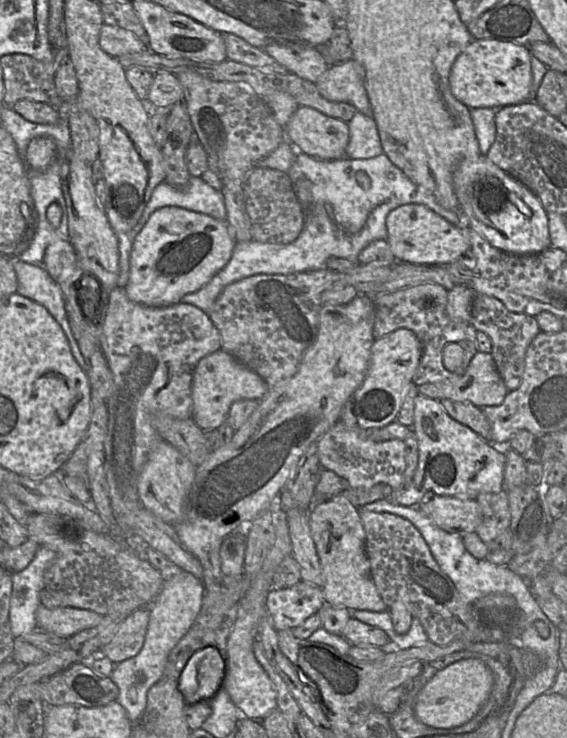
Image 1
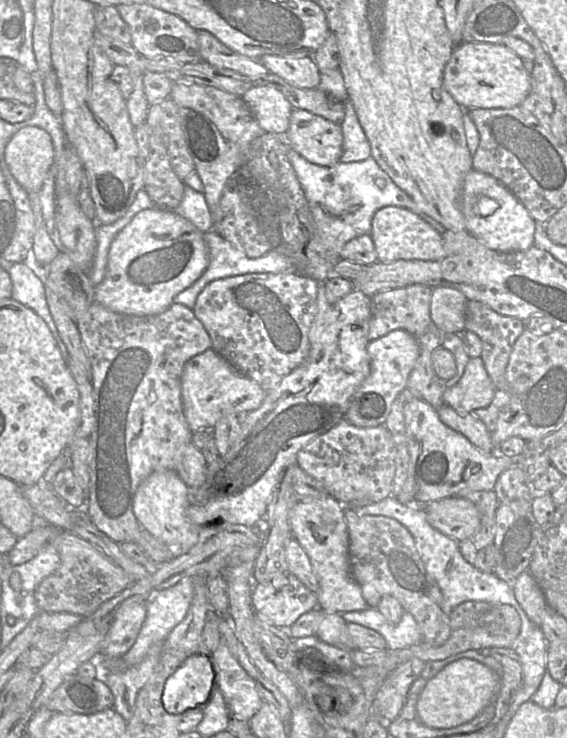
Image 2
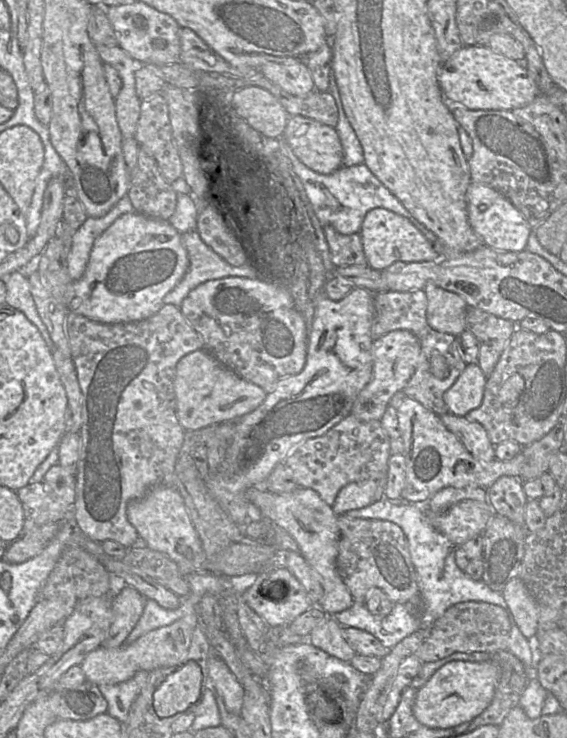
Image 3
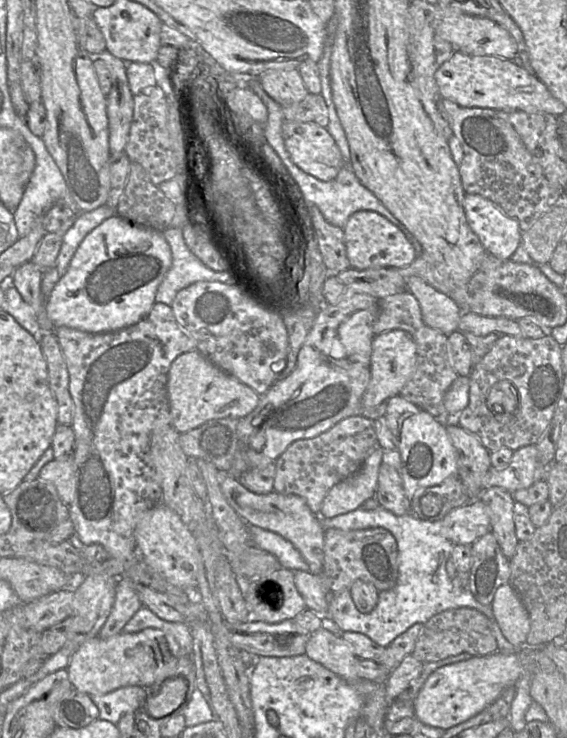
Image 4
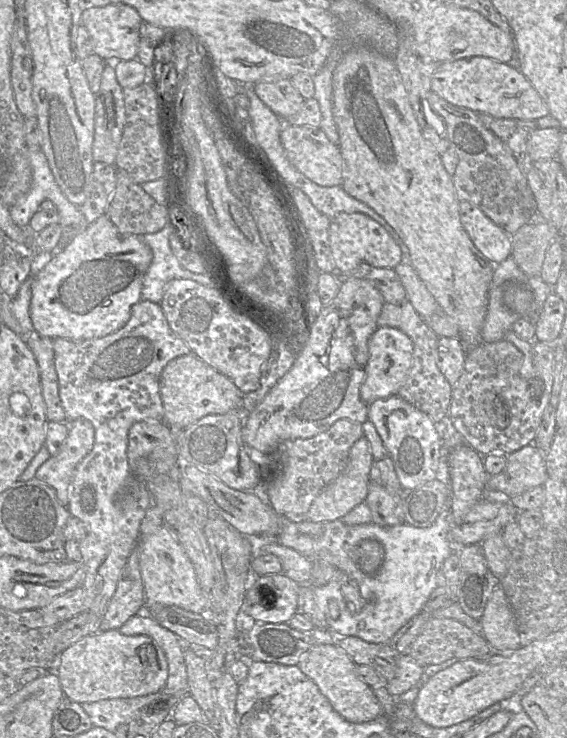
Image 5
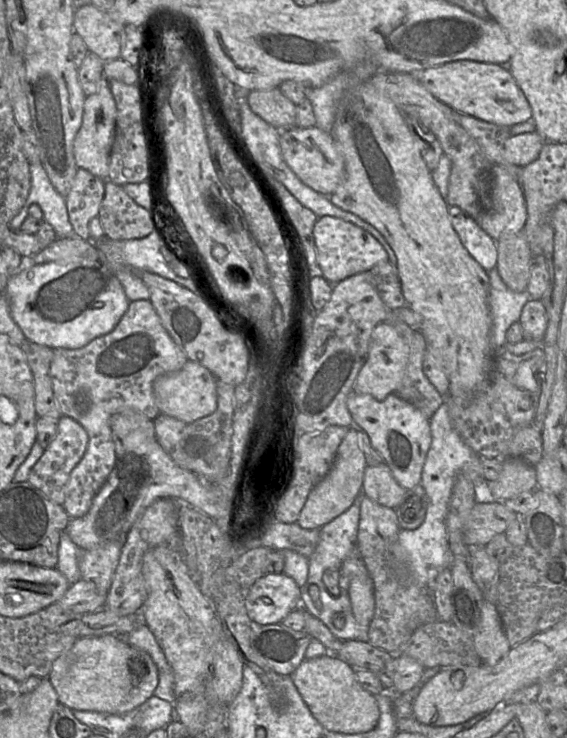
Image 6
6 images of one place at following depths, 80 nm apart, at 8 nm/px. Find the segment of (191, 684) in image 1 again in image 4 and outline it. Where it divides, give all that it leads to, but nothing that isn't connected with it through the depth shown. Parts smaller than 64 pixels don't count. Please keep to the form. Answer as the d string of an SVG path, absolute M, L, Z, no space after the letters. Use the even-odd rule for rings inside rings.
M182 676L166 679L147 699L146 710L152 718L173 713L180 715L190 699L187 680Z

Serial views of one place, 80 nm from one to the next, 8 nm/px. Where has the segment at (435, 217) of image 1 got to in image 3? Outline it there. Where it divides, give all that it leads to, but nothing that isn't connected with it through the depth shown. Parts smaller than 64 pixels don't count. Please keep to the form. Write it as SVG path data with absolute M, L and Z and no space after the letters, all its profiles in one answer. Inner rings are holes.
M374 208L367 212L359 235L367 261L366 265L376 270L384 270L395 262L411 263L441 258L434 245L409 218L384 208Z

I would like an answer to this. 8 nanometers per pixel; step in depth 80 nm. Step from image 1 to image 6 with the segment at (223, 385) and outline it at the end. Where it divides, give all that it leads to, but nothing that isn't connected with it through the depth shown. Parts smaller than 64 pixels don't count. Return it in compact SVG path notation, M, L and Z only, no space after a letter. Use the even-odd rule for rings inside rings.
M187 360L182 369L159 376L154 381L153 388L160 412L187 425L212 414L217 408L216 378L196 361Z

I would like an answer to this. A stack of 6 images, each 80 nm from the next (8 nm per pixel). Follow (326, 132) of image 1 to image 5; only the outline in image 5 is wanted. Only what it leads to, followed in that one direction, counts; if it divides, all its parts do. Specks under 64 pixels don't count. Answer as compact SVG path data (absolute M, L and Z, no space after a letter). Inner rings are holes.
M284 124L280 140L290 163L309 180L322 187L341 186L344 176L341 152L321 128Z

